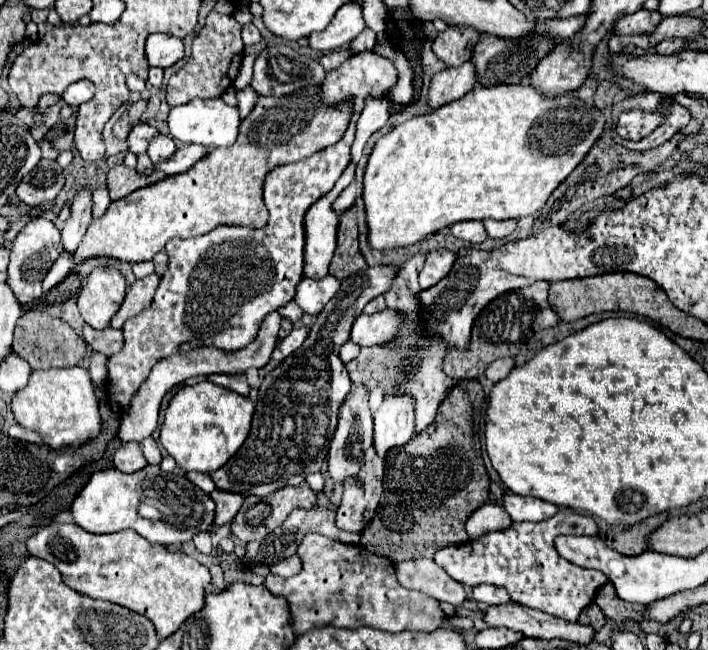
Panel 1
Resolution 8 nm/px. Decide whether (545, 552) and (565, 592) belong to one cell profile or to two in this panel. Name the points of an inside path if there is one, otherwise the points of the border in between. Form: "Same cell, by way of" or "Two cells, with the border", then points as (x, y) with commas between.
Same cell, by way of (553, 555), (555, 571)

